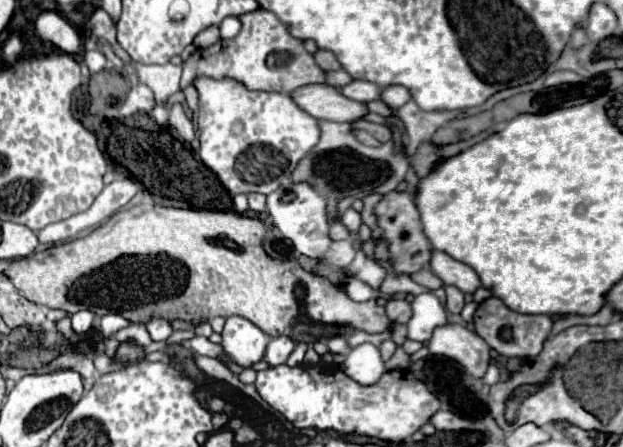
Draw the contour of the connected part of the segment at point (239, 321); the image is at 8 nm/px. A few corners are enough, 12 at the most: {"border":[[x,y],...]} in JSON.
{"border":[[226,318],[222,346],[242,368],[264,358],[270,336]]}

